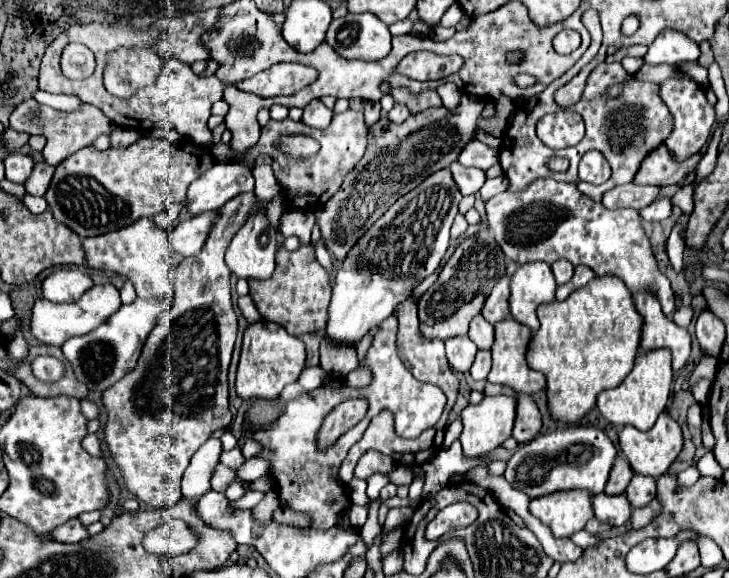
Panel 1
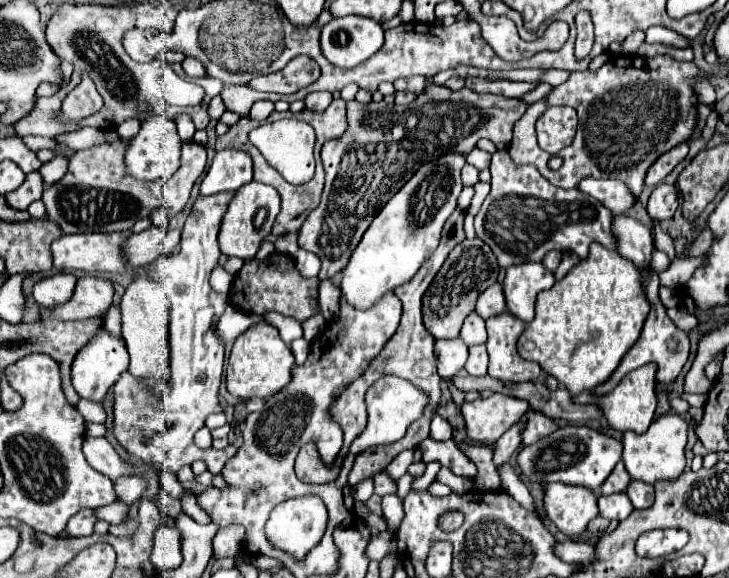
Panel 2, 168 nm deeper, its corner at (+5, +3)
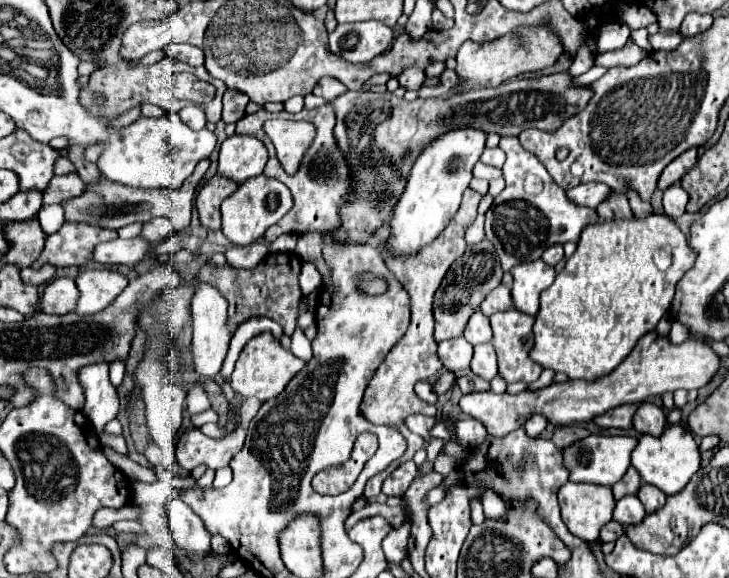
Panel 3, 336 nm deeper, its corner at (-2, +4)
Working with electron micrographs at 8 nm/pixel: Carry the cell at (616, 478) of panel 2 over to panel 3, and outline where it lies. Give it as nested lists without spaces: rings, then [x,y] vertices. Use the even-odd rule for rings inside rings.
[[[631,466],[631,468],[627,470],[627,474],[623,476],[623,480],[619,480],[617,484],[613,484],[611,490],[613,490],[615,500],[621,500],[621,498],[627,496],[627,494],[637,494],[639,486],[641,486],[641,476],[639,476],[637,470]]]

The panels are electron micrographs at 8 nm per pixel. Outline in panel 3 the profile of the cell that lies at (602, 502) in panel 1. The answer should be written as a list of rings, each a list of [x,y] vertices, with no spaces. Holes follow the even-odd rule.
[[[635,494],[631,496],[623,496],[617,504],[615,504],[615,510],[613,510],[613,518],[621,524],[637,524],[641,522],[645,516],[645,508],[643,504],[639,502],[639,498]]]

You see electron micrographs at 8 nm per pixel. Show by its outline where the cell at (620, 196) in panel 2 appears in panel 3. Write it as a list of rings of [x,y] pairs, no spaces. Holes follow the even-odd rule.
[[[599,182],[599,184],[579,184],[575,188],[567,190],[567,196],[581,206],[589,206],[589,208],[597,208],[603,200],[607,200],[611,196],[611,188],[607,188],[607,184]]]

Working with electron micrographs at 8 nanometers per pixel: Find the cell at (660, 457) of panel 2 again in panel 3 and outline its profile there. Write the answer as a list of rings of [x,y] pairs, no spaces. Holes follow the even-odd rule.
[[[669,424],[663,430],[663,434],[657,438],[643,434],[631,454],[631,464],[635,466],[643,482],[657,486],[667,496],[677,494],[681,488],[685,488],[689,478],[699,470],[699,462],[701,458],[699,458],[699,448],[695,444],[693,432],[683,424]]]

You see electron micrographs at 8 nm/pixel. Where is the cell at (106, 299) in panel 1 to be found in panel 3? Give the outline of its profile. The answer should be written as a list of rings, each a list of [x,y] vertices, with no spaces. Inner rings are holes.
[[[99,268],[81,272],[75,278],[75,282],[81,292],[75,312],[81,316],[95,314],[107,308],[129,284],[123,274],[113,272],[113,270],[99,270]]]

